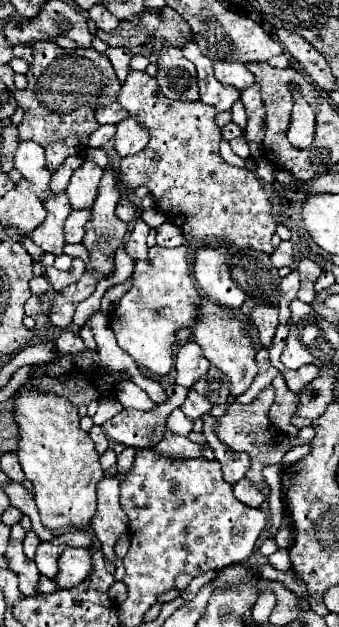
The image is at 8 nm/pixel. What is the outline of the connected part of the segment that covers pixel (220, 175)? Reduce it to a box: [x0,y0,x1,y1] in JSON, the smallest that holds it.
[117,71,275,255]

